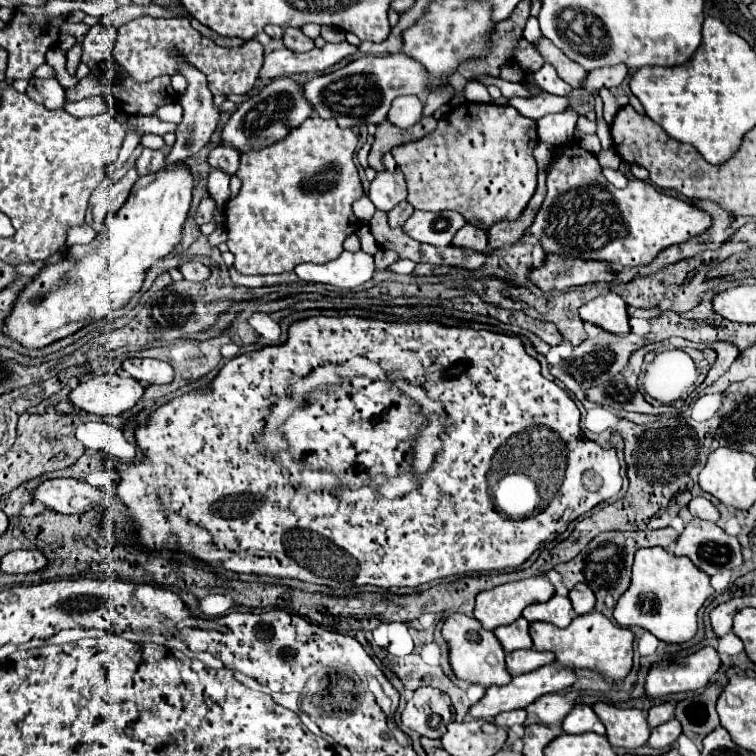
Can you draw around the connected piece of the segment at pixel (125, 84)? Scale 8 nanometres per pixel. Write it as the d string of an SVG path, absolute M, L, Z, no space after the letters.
M96 23L94 27L90 27L90 31L84 37L82 63L88 65L92 73L86 79L80 79L80 83L76 87L66 89L68 101L80 101L80 99L86 99L92 95L100 95L106 99L106 103L114 111L120 111L126 115L152 115L158 107L178 101L178 93L174 93L168 75L156 77L148 83L136 83L132 79L124 79L124 71L116 65L116 61L112 57L114 41L116 41L116 29L114 27L110 27L106 23Z

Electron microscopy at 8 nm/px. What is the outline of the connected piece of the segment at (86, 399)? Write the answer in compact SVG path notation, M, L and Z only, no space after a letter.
M120 371L112 375L98 375L84 383L78 383L70 391L68 399L74 403L74 407L86 413L112 417L134 407L142 393L144 385Z

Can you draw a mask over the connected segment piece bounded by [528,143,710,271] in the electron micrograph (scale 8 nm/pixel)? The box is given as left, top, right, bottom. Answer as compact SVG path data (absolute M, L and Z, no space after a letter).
M578 143L562 145L560 153L562 155L556 155L550 163L546 177L548 193L528 229L548 255L556 253L560 257L606 261L616 271L622 267L646 265L664 247L684 243L710 227L710 215L706 211L660 193L648 181L630 179L626 189L614 187L602 175L602 165L596 155Z

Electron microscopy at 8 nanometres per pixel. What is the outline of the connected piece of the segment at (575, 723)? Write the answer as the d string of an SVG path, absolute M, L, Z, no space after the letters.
M576 703L572 707L572 711L566 715L566 719L562 723L562 731L564 733L594 731L598 735L606 735L606 729L604 729L602 721L596 717L596 713L592 711L592 707L584 705L584 703Z

